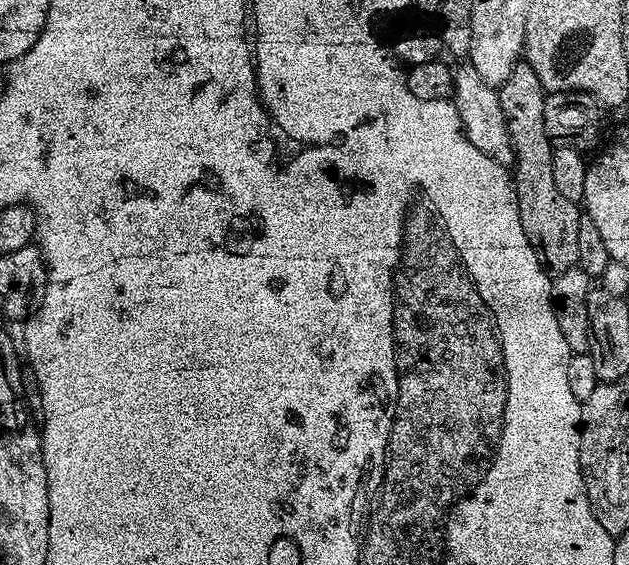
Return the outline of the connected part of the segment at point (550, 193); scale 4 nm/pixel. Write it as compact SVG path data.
M526 62L514 66L512 76L499 85L498 91L508 133L512 135L514 183L522 230L538 254L545 272L557 278L578 265L578 226L582 208L577 201L566 198L554 183L554 173L550 170L554 144L544 129L546 93L542 82L538 82L538 74L534 74Z

